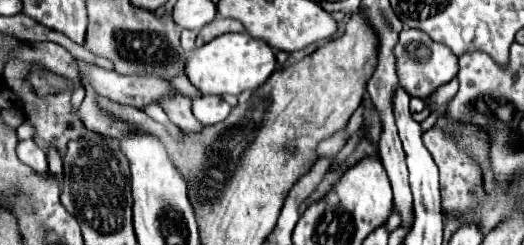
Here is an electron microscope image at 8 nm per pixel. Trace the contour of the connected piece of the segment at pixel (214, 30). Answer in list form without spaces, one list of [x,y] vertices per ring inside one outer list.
[[[216,17],[212,23],[208,23],[196,37],[196,47],[206,45],[208,41],[224,35],[224,33],[244,33],[244,25],[238,19],[228,19],[228,17]]]

